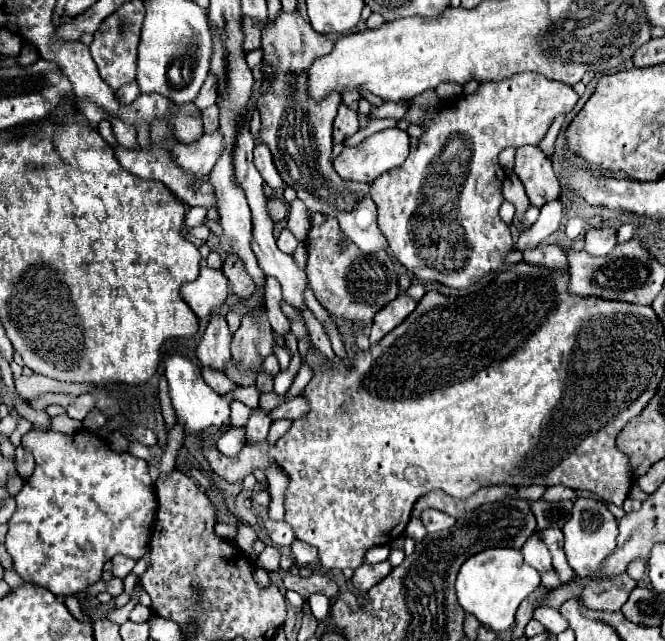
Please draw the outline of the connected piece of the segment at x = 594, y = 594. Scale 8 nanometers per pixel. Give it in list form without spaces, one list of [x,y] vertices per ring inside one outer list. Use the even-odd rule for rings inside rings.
[[[624,572],[606,582],[590,582],[584,588],[582,604],[592,610],[620,610],[628,600],[630,592],[636,588],[636,582]]]

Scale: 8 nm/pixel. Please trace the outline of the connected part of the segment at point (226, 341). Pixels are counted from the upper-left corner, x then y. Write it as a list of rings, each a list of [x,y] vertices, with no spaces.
[[[212,316],[196,350],[200,366],[212,370],[224,370],[226,362],[230,360],[230,340],[232,340],[232,332],[228,330],[226,318]]]

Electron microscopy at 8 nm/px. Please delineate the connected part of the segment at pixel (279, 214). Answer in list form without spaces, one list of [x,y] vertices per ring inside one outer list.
[[[270,198],[270,200],[268,200],[268,214],[270,214],[270,218],[272,218],[274,222],[280,222],[282,218],[286,218],[288,206],[286,206],[282,200],[278,200],[278,198]]]

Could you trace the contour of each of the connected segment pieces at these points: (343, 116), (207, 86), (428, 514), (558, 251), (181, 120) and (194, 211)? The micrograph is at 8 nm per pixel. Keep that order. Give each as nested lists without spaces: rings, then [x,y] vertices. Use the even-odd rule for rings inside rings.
[[[340,104],[334,120],[334,144],[344,142],[356,132],[358,132],[358,116],[346,104]]]
[[[208,76],[208,78],[206,78],[206,82],[204,82],[204,86],[200,88],[200,92],[198,92],[198,96],[196,96],[194,104],[196,104],[196,108],[198,108],[198,110],[206,110],[208,106],[216,104],[216,100],[218,100],[218,86],[216,86],[216,78]]]
[[[424,510],[420,520],[422,520],[422,524],[426,526],[426,530],[430,534],[434,534],[438,530],[447,530],[454,526],[454,518],[444,514],[444,512],[440,512],[440,510]]]
[[[540,244],[534,250],[524,252],[524,262],[534,264],[534,266],[544,266],[548,270],[566,270],[568,268],[568,258],[566,252],[560,246],[548,246]]]
[[[176,114],[172,118],[172,128],[182,144],[198,144],[202,138],[202,118],[198,114]]]
[[[194,206],[194,208],[190,208],[188,214],[186,214],[186,228],[192,228],[192,226],[202,224],[204,216],[206,216],[206,208],[202,208],[202,206]]]

